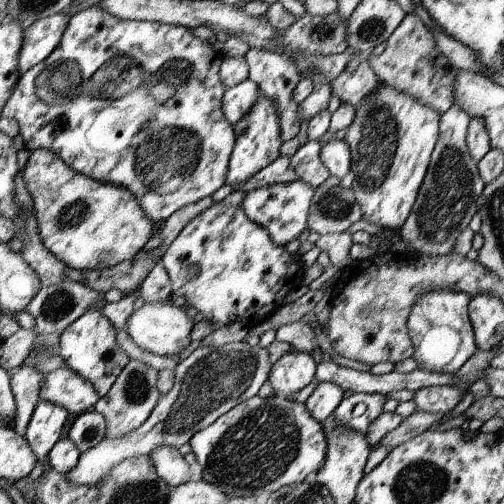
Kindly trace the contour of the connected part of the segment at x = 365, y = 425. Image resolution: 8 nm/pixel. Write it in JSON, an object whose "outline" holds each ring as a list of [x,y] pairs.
{"outline":[[[354,393],[348,398],[343,398],[334,411],[336,428],[350,426],[360,434],[368,434],[370,424],[382,414],[385,395],[382,393]]]}

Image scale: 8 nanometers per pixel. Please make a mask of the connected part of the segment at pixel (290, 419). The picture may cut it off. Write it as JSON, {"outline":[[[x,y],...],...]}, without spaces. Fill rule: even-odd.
{"outline":[[[275,394],[267,398],[256,395],[238,404],[210,426],[196,432],[189,444],[197,462],[202,466],[201,478],[208,484],[220,488],[229,498],[258,497],[260,493],[272,494],[284,487],[304,484],[310,474],[318,474],[322,470],[327,455],[327,438],[322,425],[310,416],[306,404]]]}

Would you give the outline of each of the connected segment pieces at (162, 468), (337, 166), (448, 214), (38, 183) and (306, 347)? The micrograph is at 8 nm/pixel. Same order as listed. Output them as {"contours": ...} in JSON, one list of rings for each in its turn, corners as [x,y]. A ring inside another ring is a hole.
{"contours":[[[[160,446],[150,454],[150,460],[154,462],[154,468],[158,476],[168,484],[169,487],[184,484],[191,479],[190,465],[186,463],[178,448]]],[[[330,138],[321,144],[320,160],[332,176],[343,181],[341,186],[350,187],[352,159],[350,146],[345,138],[338,138],[338,140]]],[[[456,102],[441,113],[439,136],[431,154],[424,182],[408,220],[400,229],[400,250],[418,252],[422,257],[452,254],[459,235],[468,227],[477,213],[485,182],[480,178],[477,161],[472,158],[466,142],[470,116]]],[[[33,150],[22,170],[22,177],[34,200],[38,236],[42,244],[70,268],[80,272],[112,268],[125,260],[132,260],[136,254],[142,252],[152,236],[152,220],[146,216],[136,197],[127,188],[98,182],[80,174],[50,150]]],[[[302,319],[280,326],[276,331],[275,339],[280,342],[288,342],[296,351],[304,351],[317,358],[320,358],[320,354],[323,352],[316,334],[310,330],[310,326],[306,322],[302,322]]]]}

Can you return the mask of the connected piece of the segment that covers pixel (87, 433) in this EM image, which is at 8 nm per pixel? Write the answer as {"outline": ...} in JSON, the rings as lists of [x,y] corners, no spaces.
{"outline":[[[96,409],[82,412],[72,424],[68,438],[76,445],[81,453],[96,446],[106,434],[106,418]]]}

